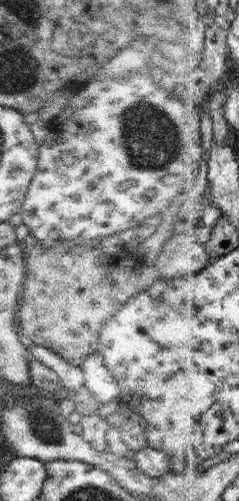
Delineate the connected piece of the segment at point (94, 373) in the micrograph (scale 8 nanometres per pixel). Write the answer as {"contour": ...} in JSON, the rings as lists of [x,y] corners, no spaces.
{"contour":[[[99,351],[89,354],[81,365],[85,386],[102,405],[119,400],[120,389],[115,378],[105,368],[105,360]]]}

